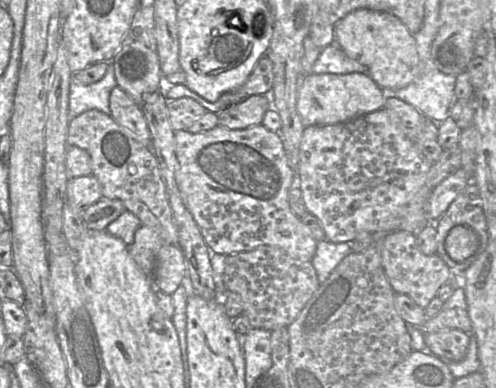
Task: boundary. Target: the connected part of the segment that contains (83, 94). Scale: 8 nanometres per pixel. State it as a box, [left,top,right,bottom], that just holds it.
[69,65,117,118]

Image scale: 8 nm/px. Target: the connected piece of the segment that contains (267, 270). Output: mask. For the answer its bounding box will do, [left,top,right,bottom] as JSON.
[223,246,320,331]

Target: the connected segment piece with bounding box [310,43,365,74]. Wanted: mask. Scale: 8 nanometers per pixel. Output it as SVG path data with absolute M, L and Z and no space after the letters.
M335 44L322 48L312 66L312 74L349 74L365 73L365 67L349 59Z

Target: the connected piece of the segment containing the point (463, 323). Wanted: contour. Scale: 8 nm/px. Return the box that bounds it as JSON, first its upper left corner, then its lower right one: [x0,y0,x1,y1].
[417,286,472,333]

